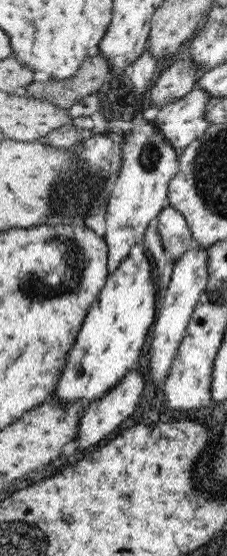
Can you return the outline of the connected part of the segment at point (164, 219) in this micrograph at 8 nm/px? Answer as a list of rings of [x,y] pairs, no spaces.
[[[172,206],[164,208],[156,218],[164,252],[172,261],[180,259],[189,250],[188,247],[190,247],[193,238],[186,218],[178,210],[174,210]]]

